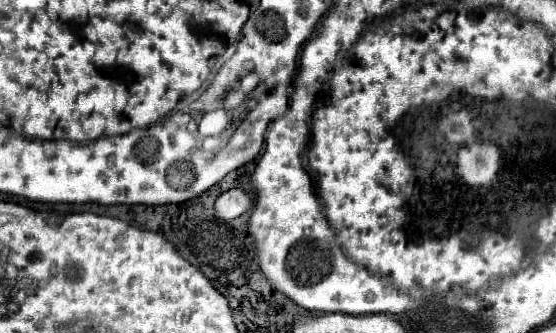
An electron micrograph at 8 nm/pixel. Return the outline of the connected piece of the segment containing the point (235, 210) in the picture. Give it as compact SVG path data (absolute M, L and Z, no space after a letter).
M231 188L225 194L221 194L215 202L217 216L225 220L233 220L241 214L245 214L251 208L251 196L241 188Z

